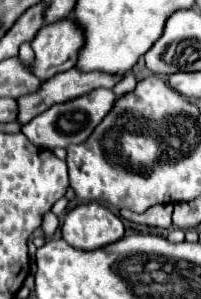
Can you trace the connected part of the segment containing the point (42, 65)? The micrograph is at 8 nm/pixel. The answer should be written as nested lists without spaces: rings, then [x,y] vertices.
[[[72,16],[46,24],[32,40],[36,62],[32,72],[44,82],[58,72],[66,72],[76,66],[78,52],[84,44],[84,32]]]

